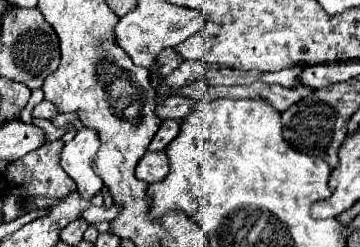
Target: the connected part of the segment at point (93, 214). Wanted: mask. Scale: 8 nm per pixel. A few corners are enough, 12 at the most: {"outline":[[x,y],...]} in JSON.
{"outline":[[118,206],[86,208],[80,218],[92,222],[110,222]]}

